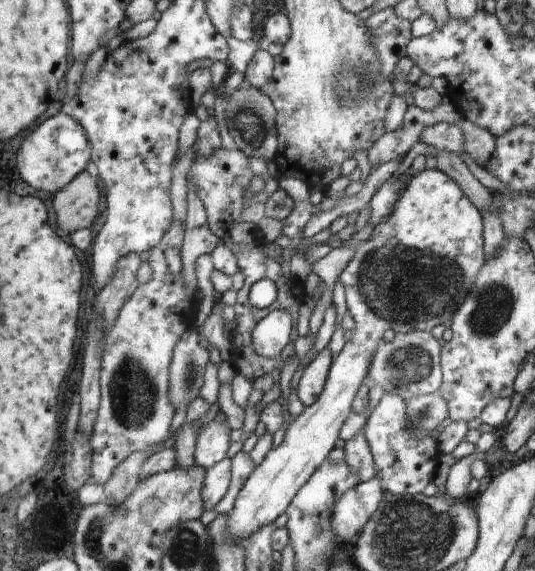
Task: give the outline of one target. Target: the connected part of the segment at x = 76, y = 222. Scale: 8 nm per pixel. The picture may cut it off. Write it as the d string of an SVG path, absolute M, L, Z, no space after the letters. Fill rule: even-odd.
M82 171L75 176L71 183L59 192L54 193L53 205L57 216L58 227L63 231L72 234L81 228L90 228L99 213L99 189L97 188L96 179L88 172Z

